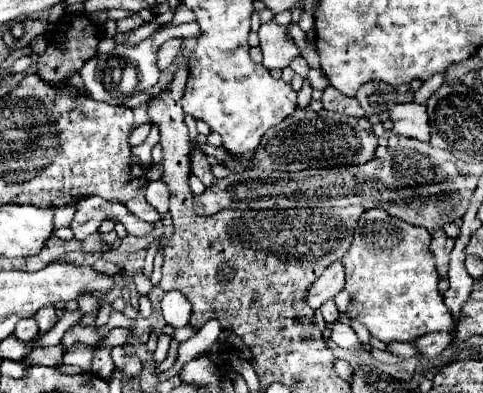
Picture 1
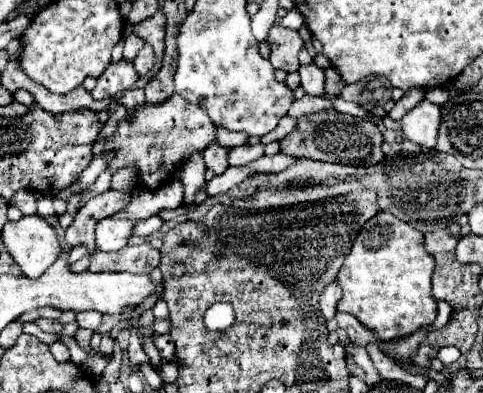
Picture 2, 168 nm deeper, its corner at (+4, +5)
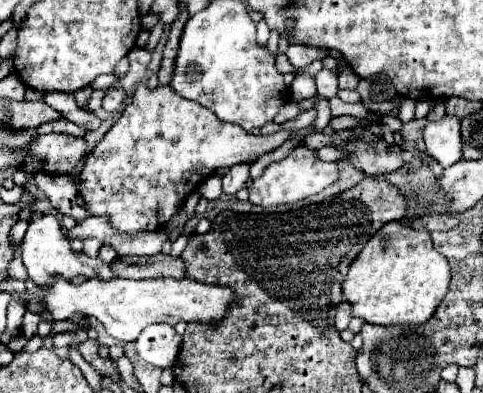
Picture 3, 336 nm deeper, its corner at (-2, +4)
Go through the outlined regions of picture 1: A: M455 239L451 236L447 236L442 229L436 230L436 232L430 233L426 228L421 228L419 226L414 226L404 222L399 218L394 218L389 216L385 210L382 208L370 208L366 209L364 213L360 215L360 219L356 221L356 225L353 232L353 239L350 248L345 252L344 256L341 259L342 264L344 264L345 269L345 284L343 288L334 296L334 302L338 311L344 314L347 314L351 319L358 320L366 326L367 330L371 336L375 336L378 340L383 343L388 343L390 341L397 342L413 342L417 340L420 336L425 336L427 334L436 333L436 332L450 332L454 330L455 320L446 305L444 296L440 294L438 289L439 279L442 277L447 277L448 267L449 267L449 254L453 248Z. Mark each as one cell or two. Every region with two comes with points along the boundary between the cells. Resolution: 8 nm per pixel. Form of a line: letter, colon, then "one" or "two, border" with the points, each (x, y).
A: two, border (432, 233), (429, 250), (434, 257), (437, 273), (441, 277)

